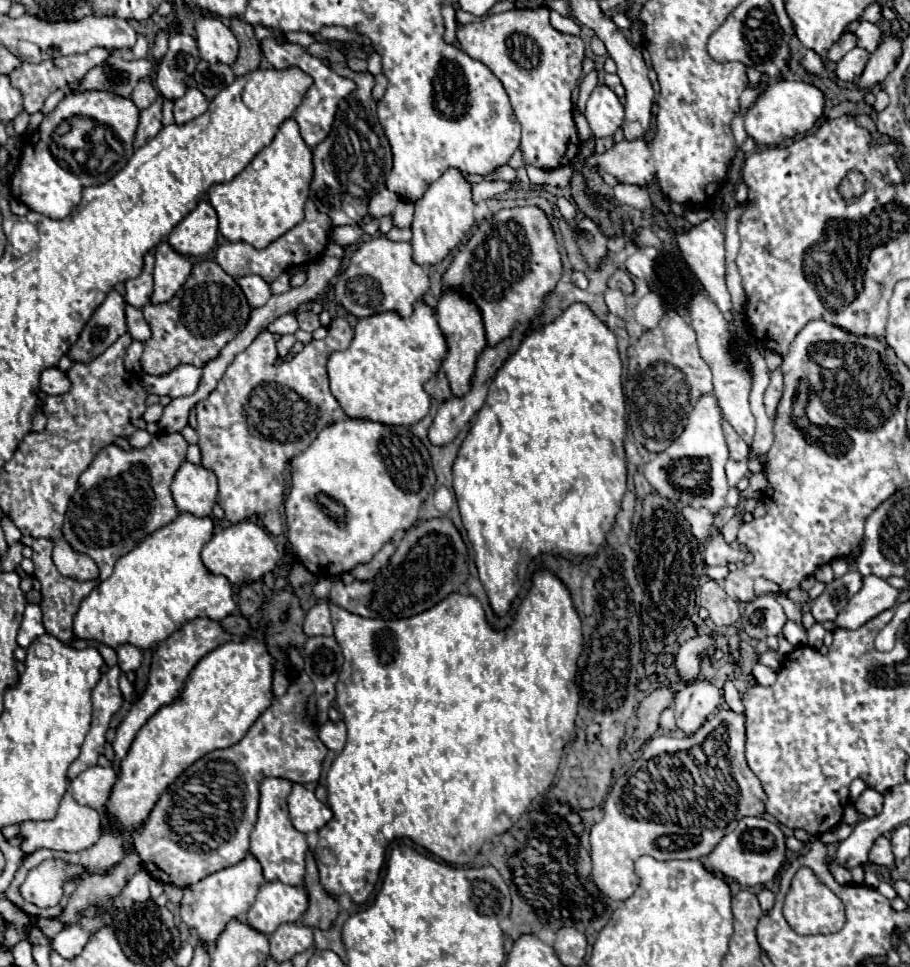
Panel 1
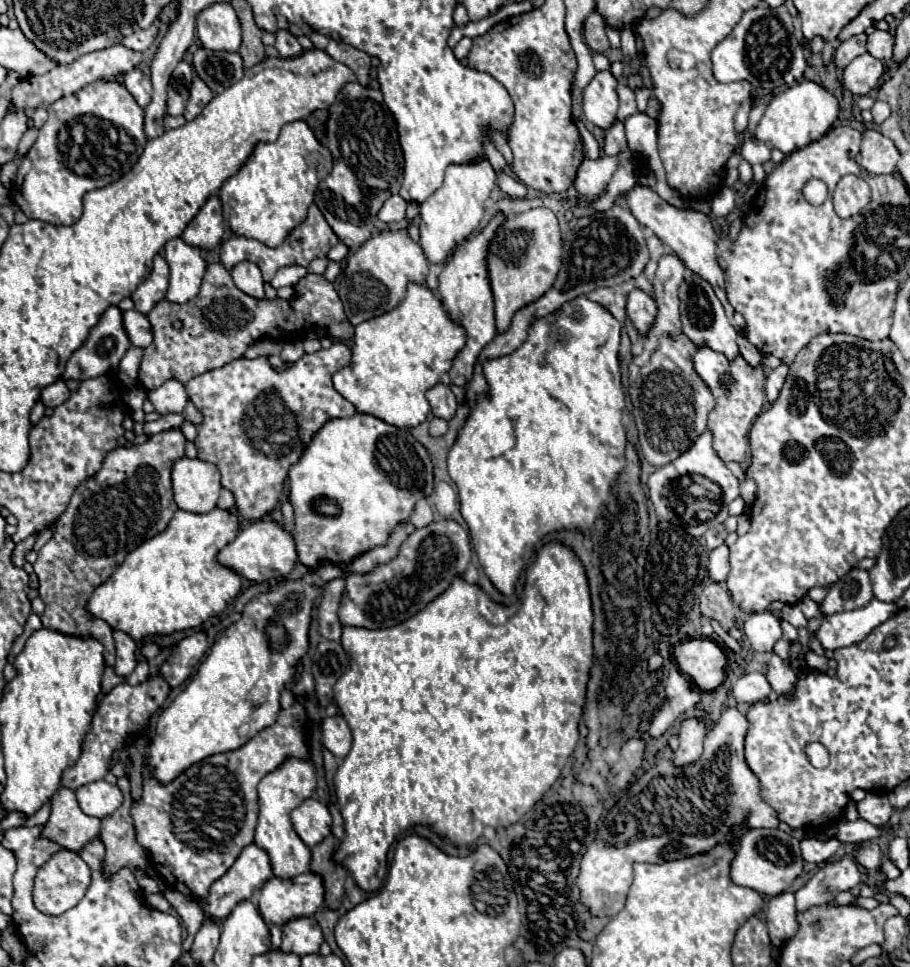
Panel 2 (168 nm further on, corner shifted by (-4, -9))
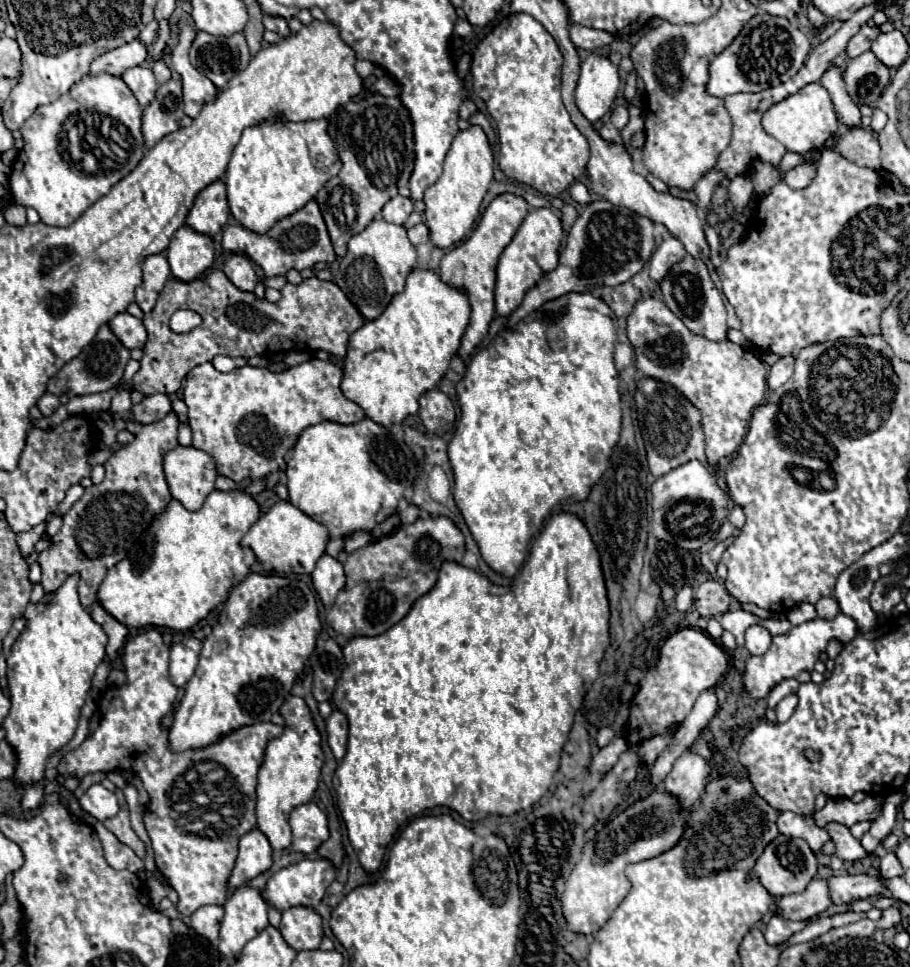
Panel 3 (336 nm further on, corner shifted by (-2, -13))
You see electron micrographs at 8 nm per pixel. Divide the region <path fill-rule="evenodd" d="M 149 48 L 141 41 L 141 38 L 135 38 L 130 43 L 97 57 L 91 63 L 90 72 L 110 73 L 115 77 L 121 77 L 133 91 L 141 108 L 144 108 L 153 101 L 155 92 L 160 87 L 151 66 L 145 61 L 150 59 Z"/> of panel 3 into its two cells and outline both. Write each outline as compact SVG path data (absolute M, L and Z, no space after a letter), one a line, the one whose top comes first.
M135 38L130 43L97 57L91 63L90 72L94 74L110 73L115 77L121 77L123 72L129 68L146 65L145 59L148 61L150 59L149 48L141 41L141 38Z
M147 64L129 68L129 70L123 72L121 79L133 91L133 95L135 95L137 102L141 104L141 108L146 107L153 101L155 92L160 87L151 66Z

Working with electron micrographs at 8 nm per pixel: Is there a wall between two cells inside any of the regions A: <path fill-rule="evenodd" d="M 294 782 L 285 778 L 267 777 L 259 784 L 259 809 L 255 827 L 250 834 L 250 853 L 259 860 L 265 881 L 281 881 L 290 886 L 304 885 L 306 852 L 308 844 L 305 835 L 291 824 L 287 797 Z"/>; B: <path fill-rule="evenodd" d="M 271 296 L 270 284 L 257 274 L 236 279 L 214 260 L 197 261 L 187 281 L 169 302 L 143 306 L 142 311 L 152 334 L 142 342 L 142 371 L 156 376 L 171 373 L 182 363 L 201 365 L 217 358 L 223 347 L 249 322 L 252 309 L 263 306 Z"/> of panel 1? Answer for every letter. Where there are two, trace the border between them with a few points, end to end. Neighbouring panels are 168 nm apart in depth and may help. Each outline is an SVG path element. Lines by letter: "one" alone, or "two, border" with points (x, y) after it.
A: one
B: two, border (236, 279), (236, 283), (251, 309)

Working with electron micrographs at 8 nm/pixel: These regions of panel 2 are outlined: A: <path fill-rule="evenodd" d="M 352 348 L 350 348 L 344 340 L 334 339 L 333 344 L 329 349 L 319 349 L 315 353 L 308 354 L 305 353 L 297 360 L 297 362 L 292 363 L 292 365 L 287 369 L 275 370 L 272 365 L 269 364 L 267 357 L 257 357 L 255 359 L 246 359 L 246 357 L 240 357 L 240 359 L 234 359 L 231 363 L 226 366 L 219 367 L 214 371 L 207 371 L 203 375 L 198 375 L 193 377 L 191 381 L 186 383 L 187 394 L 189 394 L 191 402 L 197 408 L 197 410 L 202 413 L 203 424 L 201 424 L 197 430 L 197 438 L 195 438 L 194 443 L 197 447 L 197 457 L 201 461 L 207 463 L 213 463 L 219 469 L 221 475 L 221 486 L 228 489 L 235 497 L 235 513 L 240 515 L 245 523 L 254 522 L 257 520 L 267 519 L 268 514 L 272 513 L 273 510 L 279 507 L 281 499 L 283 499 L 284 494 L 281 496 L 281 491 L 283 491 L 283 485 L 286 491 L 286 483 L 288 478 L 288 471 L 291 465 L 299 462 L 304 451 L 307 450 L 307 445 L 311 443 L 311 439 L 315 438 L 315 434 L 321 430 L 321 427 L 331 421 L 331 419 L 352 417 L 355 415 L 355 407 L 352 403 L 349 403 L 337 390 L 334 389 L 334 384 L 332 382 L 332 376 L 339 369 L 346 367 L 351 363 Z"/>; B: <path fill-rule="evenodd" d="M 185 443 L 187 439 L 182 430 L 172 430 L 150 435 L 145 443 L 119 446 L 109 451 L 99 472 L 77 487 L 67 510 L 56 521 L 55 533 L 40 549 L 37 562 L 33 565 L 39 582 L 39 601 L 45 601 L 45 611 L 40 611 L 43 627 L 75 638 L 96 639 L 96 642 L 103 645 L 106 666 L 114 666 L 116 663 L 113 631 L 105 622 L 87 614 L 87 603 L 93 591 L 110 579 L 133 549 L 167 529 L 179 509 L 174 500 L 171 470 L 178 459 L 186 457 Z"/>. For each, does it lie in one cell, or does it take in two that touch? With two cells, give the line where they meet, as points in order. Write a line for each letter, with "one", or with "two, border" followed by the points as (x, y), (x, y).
A: one
B: one

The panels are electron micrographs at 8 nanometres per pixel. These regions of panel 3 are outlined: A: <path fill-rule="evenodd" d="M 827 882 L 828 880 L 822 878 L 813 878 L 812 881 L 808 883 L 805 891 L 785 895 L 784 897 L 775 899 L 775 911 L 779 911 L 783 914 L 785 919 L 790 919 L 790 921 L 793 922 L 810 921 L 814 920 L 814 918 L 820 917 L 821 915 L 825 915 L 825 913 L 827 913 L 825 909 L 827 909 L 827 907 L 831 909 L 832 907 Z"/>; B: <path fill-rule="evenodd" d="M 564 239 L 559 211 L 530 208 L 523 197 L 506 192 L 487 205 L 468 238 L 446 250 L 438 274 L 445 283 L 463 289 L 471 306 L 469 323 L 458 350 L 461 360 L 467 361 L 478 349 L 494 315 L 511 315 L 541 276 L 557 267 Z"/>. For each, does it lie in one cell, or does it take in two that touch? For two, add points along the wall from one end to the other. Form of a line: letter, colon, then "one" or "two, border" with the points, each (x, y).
A: one
B: two, border (530, 208), (512, 239), (500, 253), (496, 264), (493, 289), (496, 314)

